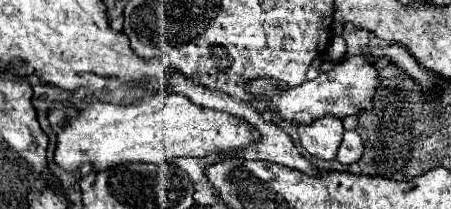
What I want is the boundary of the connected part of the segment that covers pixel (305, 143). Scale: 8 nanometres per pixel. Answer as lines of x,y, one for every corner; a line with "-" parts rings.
323,117
311,125
299,125
297,133
301,147
311,157
333,161
343,139
343,125
337,117

